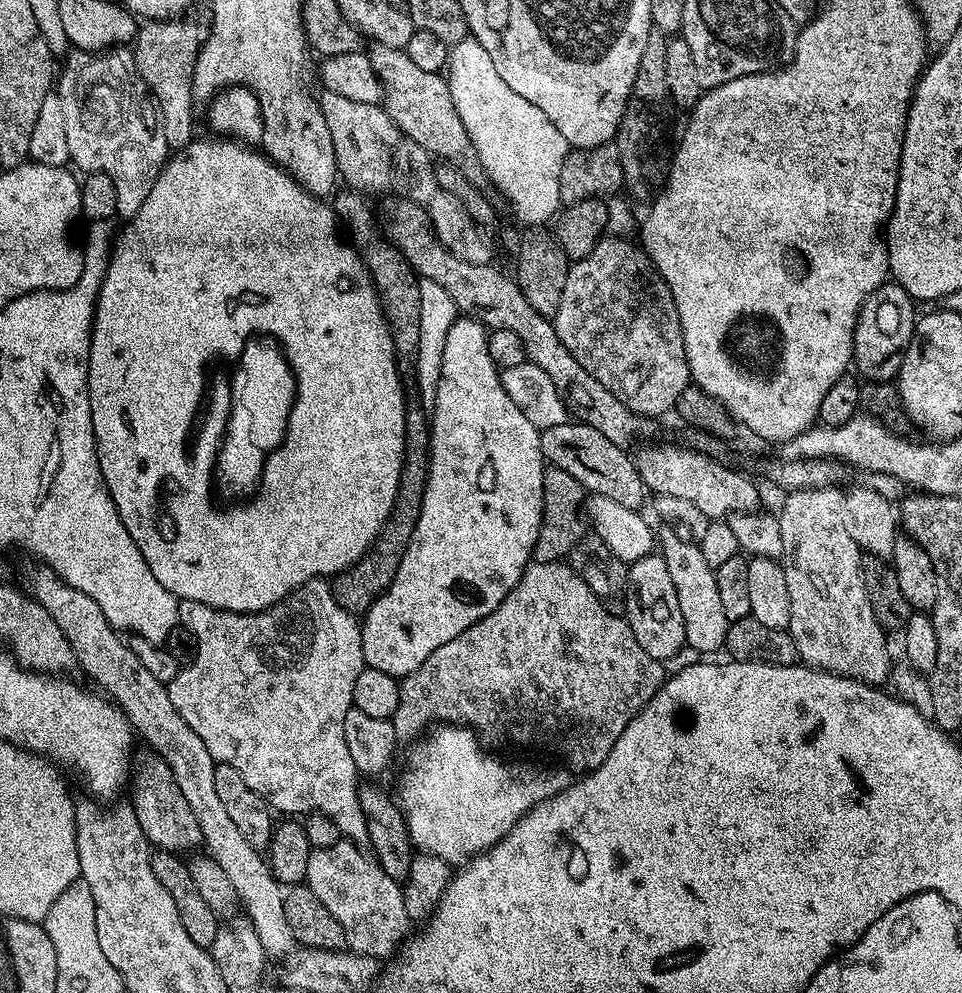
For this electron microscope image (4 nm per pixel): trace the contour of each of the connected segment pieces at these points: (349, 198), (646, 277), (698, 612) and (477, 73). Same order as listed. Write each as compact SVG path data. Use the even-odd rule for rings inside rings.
M355 190L337 191L334 196L334 211L343 223L344 220L348 223L347 235L350 237L350 243L360 253L372 284L376 287L380 308L384 312L384 323L392 334L392 345L401 357L411 357L418 346L420 333L422 281L406 262L403 254L386 238L377 217L376 220L372 217L372 210L364 200L367 199Z
M605 234L600 237L598 246L594 246L594 250L590 250L590 254L586 254L586 258L575 261L569 267L566 274L566 287L562 289L562 302L558 305L558 314L554 317L554 323L562 346L566 346L566 350L575 358L578 366L582 366L582 370L586 370L586 374L598 378L598 382L602 382L602 386L606 386L606 390L610 390L610 394L614 394L614 398L618 398L618 402L622 402L637 416L660 418L663 412L671 413L675 409L682 390L686 390L690 386L682 326L670 290L666 286L666 282L660 277L660 273L656 271L652 259L639 243L633 242L631 244L628 240L630 239L625 238L623 235Z
M668 536L662 549L666 570L670 570L670 579L674 582L674 594L678 594L678 610L682 610L682 622L686 626L684 643L701 654L716 651L719 653L726 642L730 621L726 618L718 595L716 570L709 566L706 558L702 558L699 546L693 546L687 539L684 540Z
M470 34L465 36L462 42L451 45L446 79L450 86L450 98L454 98L454 110L458 110L458 118L462 118L466 134L470 134L474 150L478 150L478 158L484 167L487 183L492 183L512 203L513 214L522 223L528 224L524 226L547 225L544 223L548 219L551 221L562 208L558 178L570 151L566 138L558 134L558 126L554 126L554 122L550 122L550 118L546 118L546 114L542 114L542 110L538 110L534 102L526 102L522 94L514 94L514 90L506 86L490 54L486 54L486 49L482 47L482 42L478 42Z

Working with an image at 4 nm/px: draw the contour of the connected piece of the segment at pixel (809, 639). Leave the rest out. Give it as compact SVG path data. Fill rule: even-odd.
M839 487L831 488L811 488L810 490L798 490L797 492L789 492L783 497L784 505L778 511L778 519L780 521L780 529L782 530L782 546L784 547L784 557L782 560L784 573L786 574L786 590L790 590L790 622L786 629L794 638L794 646L798 650L800 660L807 667L817 669L821 672L829 672L835 676L845 676L851 680L857 680L863 684L873 686L884 686L889 683L894 657L888 653L888 640L886 637L886 629L874 618L874 610L870 610L870 598L866 598L866 590L862 582L862 574L860 573L860 557L862 551L854 539L850 538L849 531L846 530L846 522L843 521L843 514L846 511L844 505L845 493L839 492Z

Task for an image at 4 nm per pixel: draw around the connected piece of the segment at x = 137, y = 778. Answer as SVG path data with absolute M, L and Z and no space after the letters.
M145 751L140 761L135 761L130 772L132 797L130 803L138 818L138 826L142 826L142 834L146 834L149 845L175 854L191 853L203 845L202 830L198 830L198 818L194 818L194 810L190 810L186 797L182 794L178 782L174 782L174 774L168 763L155 752Z

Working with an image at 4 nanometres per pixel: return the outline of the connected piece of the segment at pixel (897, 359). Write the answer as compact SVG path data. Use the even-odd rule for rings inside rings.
M885 282L864 299L864 304L856 319L851 363L864 375L865 381L892 382L899 377L900 367L912 341L918 319L918 312L915 312L912 307L914 307L912 297L901 284L895 282Z

